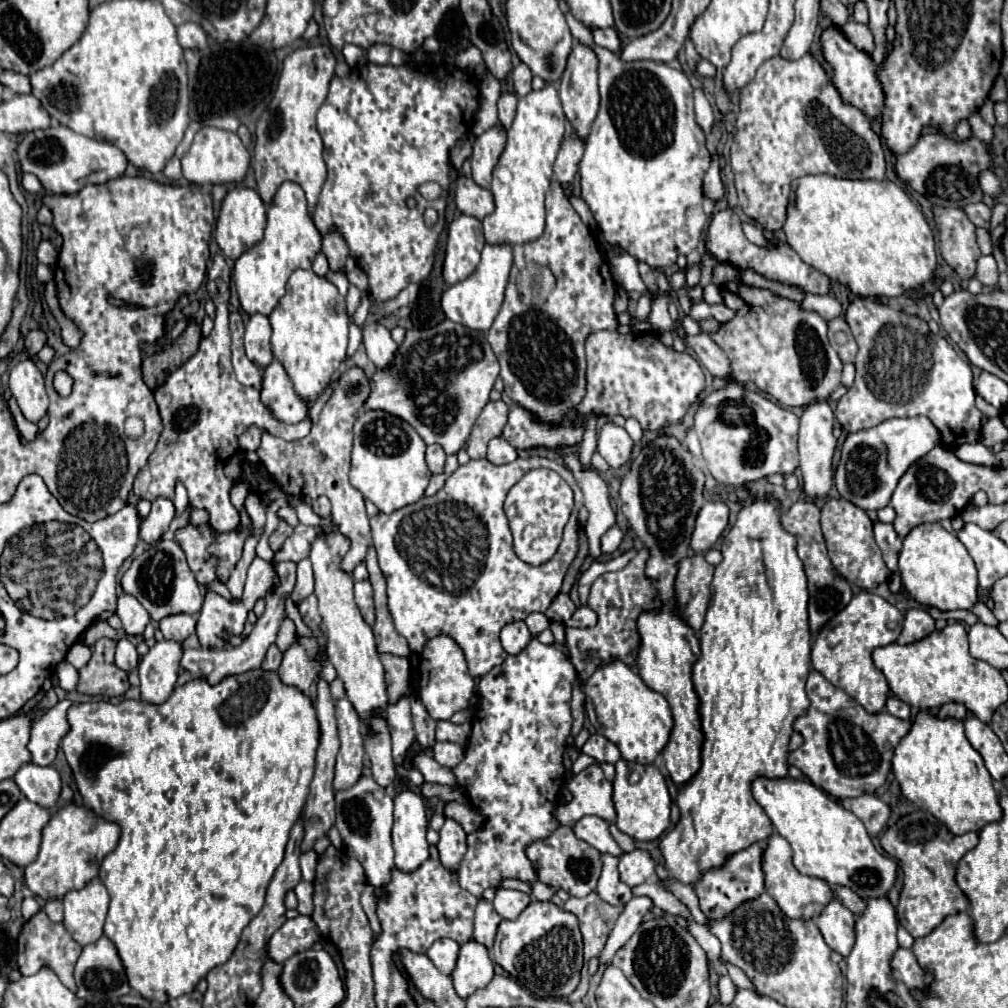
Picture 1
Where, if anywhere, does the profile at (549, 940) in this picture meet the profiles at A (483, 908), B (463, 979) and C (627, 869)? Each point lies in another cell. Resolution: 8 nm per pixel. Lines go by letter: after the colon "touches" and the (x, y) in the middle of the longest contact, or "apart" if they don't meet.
A: touches (495, 933)
B: touches (491, 956)
C: apart

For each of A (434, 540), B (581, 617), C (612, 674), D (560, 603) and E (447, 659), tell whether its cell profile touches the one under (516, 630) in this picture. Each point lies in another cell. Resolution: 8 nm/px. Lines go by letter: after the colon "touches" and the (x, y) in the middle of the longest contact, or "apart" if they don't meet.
A: touches (500, 632)
B: apart
C: apart
D: apart
E: apart

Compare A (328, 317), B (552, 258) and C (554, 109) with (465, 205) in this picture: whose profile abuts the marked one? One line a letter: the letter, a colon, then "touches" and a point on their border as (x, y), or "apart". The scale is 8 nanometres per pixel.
A: apart
B: apart
C: touches (494, 205)

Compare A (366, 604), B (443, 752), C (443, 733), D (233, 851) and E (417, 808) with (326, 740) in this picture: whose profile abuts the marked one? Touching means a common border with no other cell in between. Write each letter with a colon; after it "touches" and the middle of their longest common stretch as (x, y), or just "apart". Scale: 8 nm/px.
A: apart
B: apart
C: apart
D: touches (315, 757)
E: apart

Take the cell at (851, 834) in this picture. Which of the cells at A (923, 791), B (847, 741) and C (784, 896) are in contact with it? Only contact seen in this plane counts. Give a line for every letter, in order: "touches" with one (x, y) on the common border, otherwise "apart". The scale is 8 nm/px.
A: apart
B: touches (822, 789)
C: touches (794, 864)

